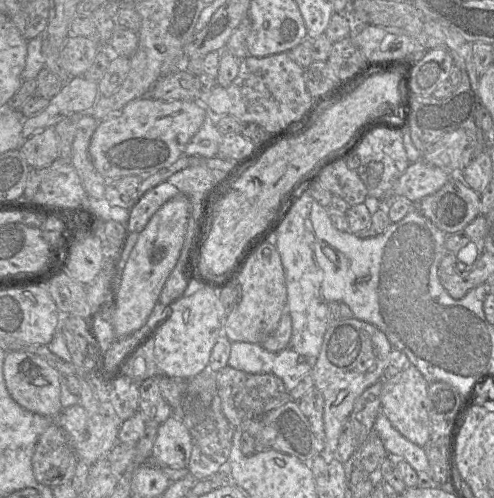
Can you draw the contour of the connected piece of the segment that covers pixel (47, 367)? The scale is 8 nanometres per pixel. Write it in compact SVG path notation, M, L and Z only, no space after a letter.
M6 352L3 376L10 396L18 405L30 412L48 418L58 418L63 410L60 400L60 373L46 360L33 353Z

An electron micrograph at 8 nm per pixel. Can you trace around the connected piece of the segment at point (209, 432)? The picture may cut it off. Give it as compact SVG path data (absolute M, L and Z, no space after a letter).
M158 374L157 382L167 403L172 407L175 416L180 418L189 430L192 440L191 456L187 470L197 480L215 477L227 466L234 428L224 416L219 396L211 403L202 400L190 399L186 394L185 379L175 379Z

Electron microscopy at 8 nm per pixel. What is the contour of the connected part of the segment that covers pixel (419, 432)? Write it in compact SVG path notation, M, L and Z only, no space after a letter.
M412 364L390 380L382 381L382 412L406 439L418 446L424 447L430 438L430 417L427 411L427 390L429 383Z

